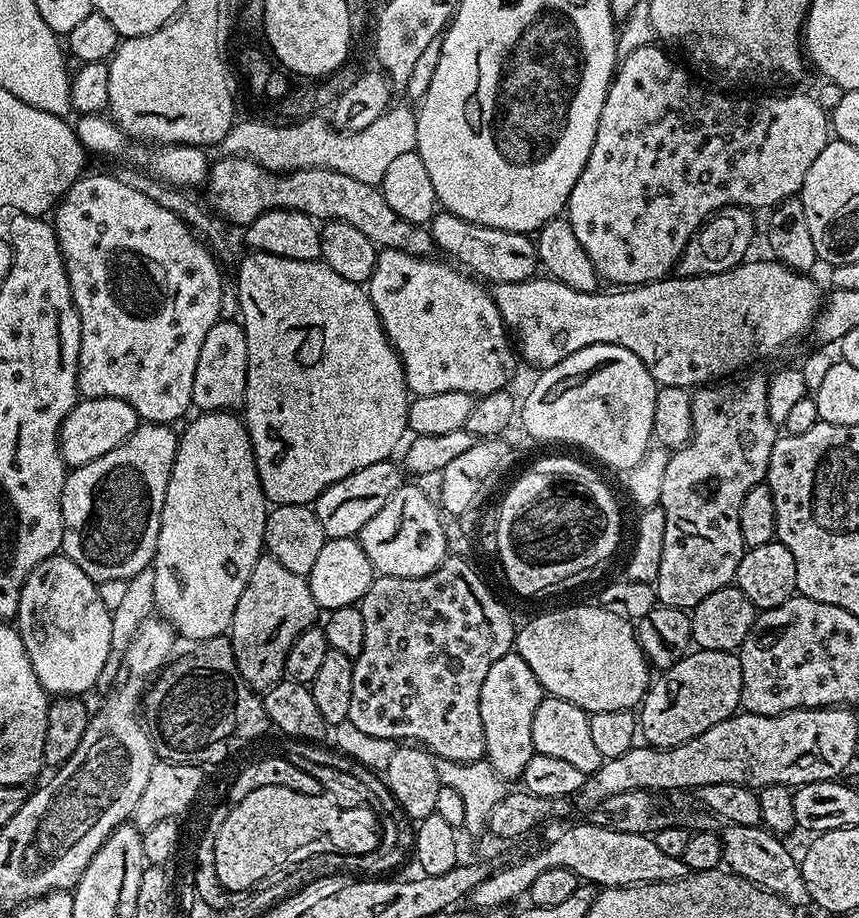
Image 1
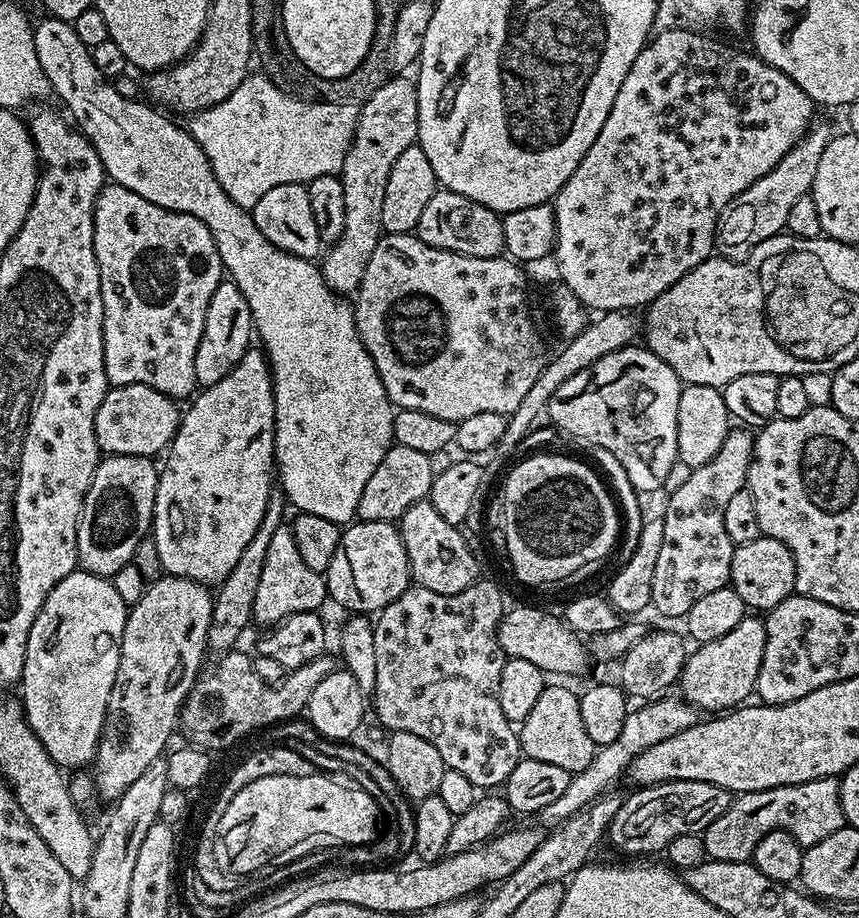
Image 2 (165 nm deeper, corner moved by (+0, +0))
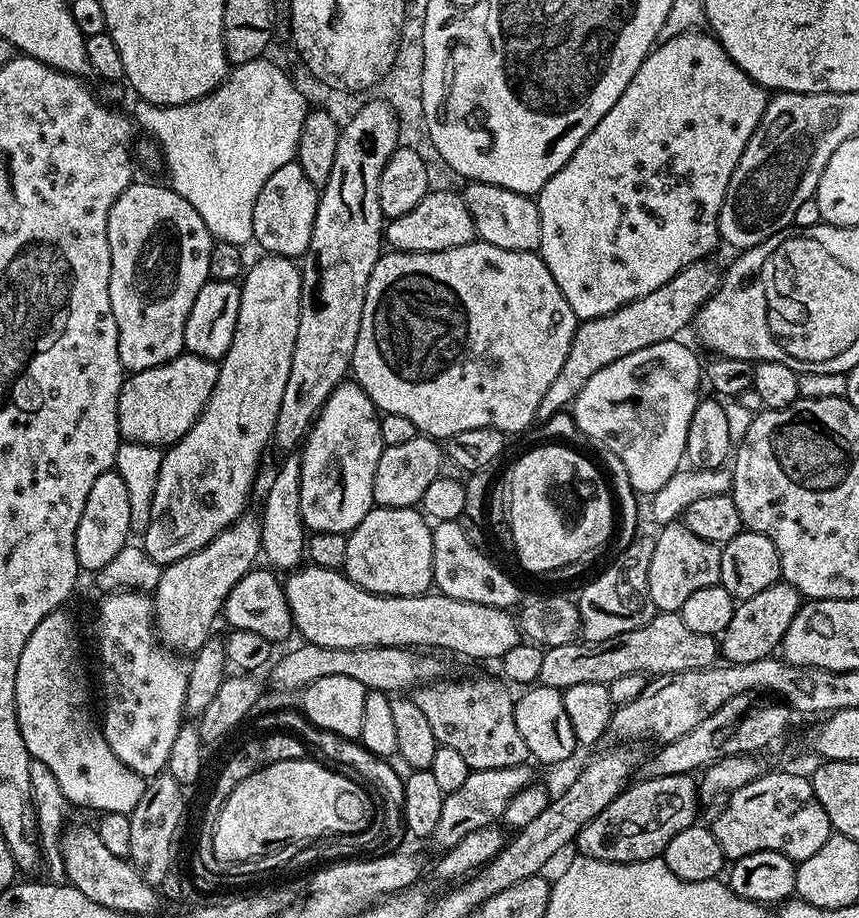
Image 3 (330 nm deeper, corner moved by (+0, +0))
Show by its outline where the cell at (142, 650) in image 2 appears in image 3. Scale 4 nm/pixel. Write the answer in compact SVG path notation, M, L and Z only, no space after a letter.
M245 514L225 532L220 532L206 546L202 546L202 550L167 565L161 571L160 581L152 596L156 635L160 643L177 654L195 654L213 635L212 623L221 615L230 590L234 590L236 583L252 571L260 555L259 519L255 515Z

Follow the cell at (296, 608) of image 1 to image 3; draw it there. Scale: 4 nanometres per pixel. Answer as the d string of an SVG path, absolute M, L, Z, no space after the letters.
M288 454L283 457L280 469L272 476L272 485L268 488L268 493L264 496L264 513L259 513L260 522L260 551L263 559L268 559L267 563L273 569L295 570L301 567L306 556L306 529L302 518L302 502L300 501L300 487L302 486L302 466L300 457L296 454Z

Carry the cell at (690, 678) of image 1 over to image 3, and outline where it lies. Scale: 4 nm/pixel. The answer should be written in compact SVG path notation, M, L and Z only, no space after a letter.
M783 582L766 586L766 590L754 594L754 598L739 601L734 618L730 618L730 626L726 626L718 644L723 659L730 664L745 664L772 656L783 642L786 630L790 630L790 622L794 614L798 614L801 603L800 591Z

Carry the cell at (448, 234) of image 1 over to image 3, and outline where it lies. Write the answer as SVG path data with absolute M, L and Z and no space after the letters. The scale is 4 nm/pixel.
M429 191L410 214L387 221L383 229L387 247L398 252L441 252L454 246L466 246L477 239L476 227L470 218L470 210L466 210L464 197L457 193L455 196L454 192Z

